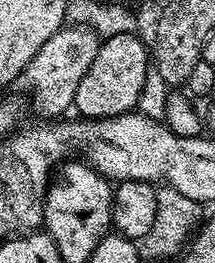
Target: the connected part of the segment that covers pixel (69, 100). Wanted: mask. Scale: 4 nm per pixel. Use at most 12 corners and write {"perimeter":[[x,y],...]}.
{"perimeter":[[64,25],[18,86],[37,114],[63,117],[97,57],[100,35]]}

